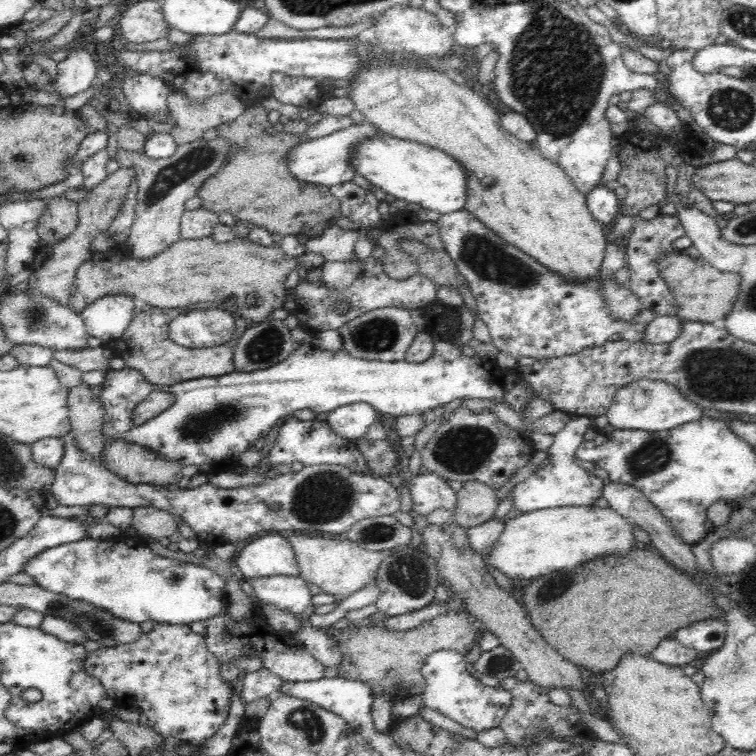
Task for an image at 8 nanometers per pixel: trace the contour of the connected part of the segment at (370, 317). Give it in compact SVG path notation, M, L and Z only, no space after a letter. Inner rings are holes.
M395 306L371 310L365 315L353 318L344 325L339 329L343 349L350 356L364 360L404 361L407 348L419 334L418 328L410 317L410 309Z

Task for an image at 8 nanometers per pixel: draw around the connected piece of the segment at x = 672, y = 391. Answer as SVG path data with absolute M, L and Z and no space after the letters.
M642 379L635 380L619 388L614 395L614 400L605 412L608 424L622 430L645 430L646 432L660 432L694 422L702 418L702 408L672 384L662 380Z

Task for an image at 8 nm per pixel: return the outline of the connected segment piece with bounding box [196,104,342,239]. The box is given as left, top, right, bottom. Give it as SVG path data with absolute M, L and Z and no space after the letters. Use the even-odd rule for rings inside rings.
M262 104L245 110L245 112L233 122L222 124L218 127L218 138L236 143L236 148L230 152L224 166L210 178L206 178L196 196L202 199L202 209L214 211L219 215L222 212L233 214L236 220L256 226L264 226L272 234L280 236L296 235L300 239L320 236L324 230L339 223L342 219L341 204L335 198L328 187L316 184L304 184L301 180L294 179L288 169L286 154L303 142L301 136L282 134L273 129L268 129L269 112Z

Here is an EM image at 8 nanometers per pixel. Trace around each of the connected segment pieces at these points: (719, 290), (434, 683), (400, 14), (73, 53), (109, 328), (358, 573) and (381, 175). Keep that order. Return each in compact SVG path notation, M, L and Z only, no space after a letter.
M679 251L662 254L658 260L658 271L670 292L673 292L677 314L684 322L712 324L717 318L724 319L731 308L734 308L742 280L738 273L722 272L700 257L690 257Z
M438 650L426 657L421 667L425 679L421 694L424 705L477 733L499 726L510 708L510 692L501 686L492 687L480 683L466 670L467 660L460 652Z
M406 3L379 12L376 16L377 21L371 25L381 45L422 58L442 58L454 52L452 30L440 23L436 15L427 12L422 7L415 8Z
M84 48L69 49L70 55L58 65L56 74L57 93L72 98L91 88L98 72L96 61Z
M122 293L106 294L89 304L80 315L84 319L90 337L99 338L102 343L118 339L126 332L126 327L135 315L134 298Z
M292 534L287 540L298 557L299 576L306 583L316 584L322 593L334 596L336 604L340 604L354 592L374 583L382 560L387 558L389 553L362 549L349 539L328 540L328 538Z
M382 134L354 144L350 163L354 165L354 171L370 181L376 189L405 200L409 205L436 210L444 215L462 210L466 204L466 169L437 148Z

